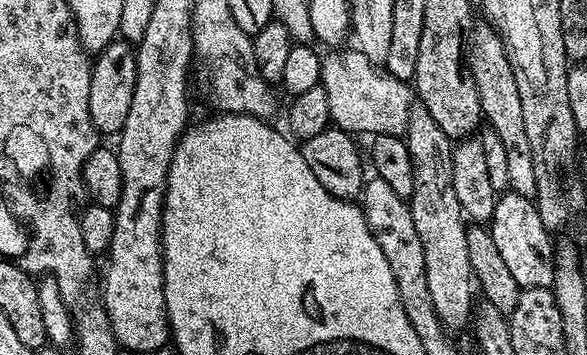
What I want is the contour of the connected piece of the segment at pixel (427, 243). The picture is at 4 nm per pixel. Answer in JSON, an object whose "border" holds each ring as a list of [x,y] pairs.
{"border":[[[413,103],[406,133],[410,162],[414,166],[414,194],[410,201],[414,230],[422,242],[422,254],[426,254],[426,282],[430,286],[430,302],[449,333],[457,334],[469,327],[474,316],[472,295],[477,295],[478,285],[472,275],[470,254],[466,251],[466,223],[464,208],[458,206],[452,177],[452,145],[446,134],[423,104]]]}

